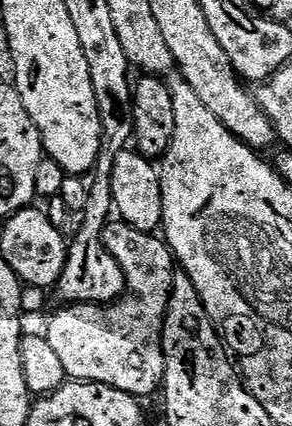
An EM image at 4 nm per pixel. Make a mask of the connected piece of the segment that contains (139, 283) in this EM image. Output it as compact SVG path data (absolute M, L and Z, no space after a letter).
M120 219L110 220L105 226L101 241L115 255L119 267L125 272L126 294L119 301L107 305L69 305L49 321L47 336L51 348L63 362L66 378L75 381L94 381L119 391L127 391L132 397L146 399L162 388L165 379L165 352L161 346L161 332L165 329L165 313L173 290L175 258L173 250L160 236L144 233Z

